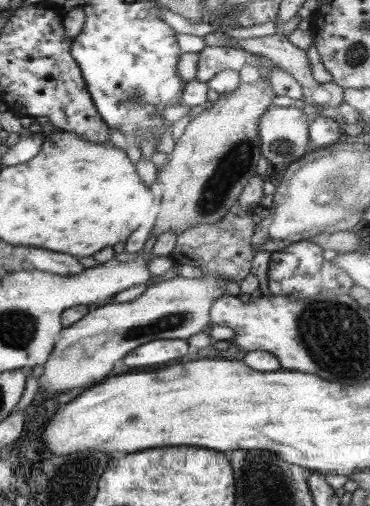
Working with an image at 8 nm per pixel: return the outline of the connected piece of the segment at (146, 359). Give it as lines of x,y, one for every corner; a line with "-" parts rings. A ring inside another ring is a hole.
154,340
134,349
134,353
130,353
130,357
126,357
124,363
128,367
164,365
164,363
170,363
170,361
180,359
184,355
188,355
187,340

